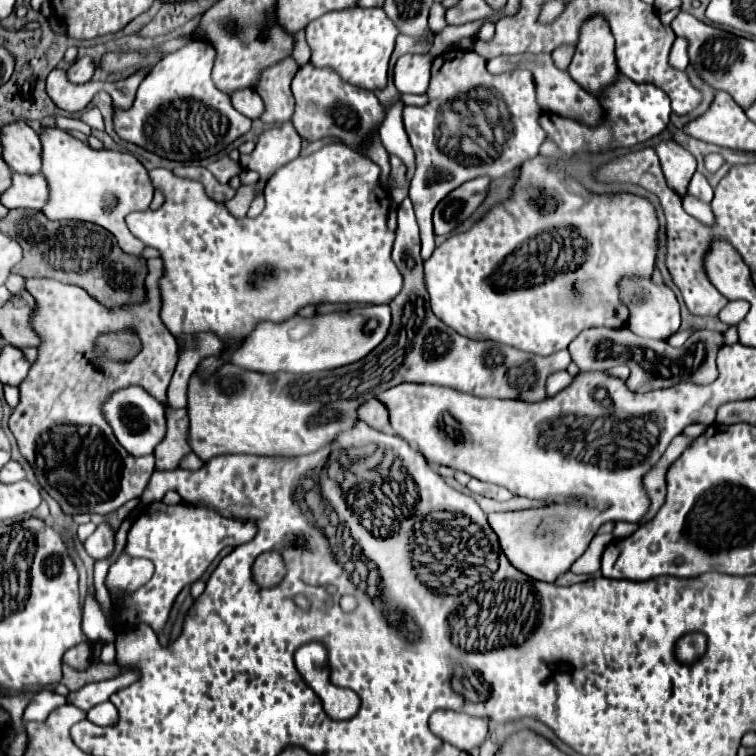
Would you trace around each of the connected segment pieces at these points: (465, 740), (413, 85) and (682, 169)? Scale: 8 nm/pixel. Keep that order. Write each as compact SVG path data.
M440 710L432 714L430 730L456 748L470 752L474 748L480 748L486 740L488 720L472 718L468 714L456 714L452 710Z
M404 54L394 66L394 84L400 94L424 94L428 90L432 54Z
M662 140L654 146L654 150L660 158L668 186L684 196L688 182L696 172L696 158L674 140Z

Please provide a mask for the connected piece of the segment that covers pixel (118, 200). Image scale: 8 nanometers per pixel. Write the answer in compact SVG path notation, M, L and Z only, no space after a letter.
M46 128L42 140L42 174L48 180L52 196L44 206L50 220L82 220L112 232L120 248L128 254L142 256L144 244L130 234L124 218L134 210L148 210L154 194L148 170L128 152L94 150L78 138L58 128Z

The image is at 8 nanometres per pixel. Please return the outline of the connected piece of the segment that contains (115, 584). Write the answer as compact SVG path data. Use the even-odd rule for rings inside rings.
M123 550L109 568L105 586L113 598L116 592L134 592L140 588L140 584L146 584L150 578L152 578L152 562L144 558L132 558Z

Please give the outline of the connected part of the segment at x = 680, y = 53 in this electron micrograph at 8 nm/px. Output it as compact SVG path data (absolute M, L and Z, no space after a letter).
M676 38L674 40L674 46L672 46L672 52L670 52L670 64L678 70L684 70L690 62L688 58L688 40L686 38Z

